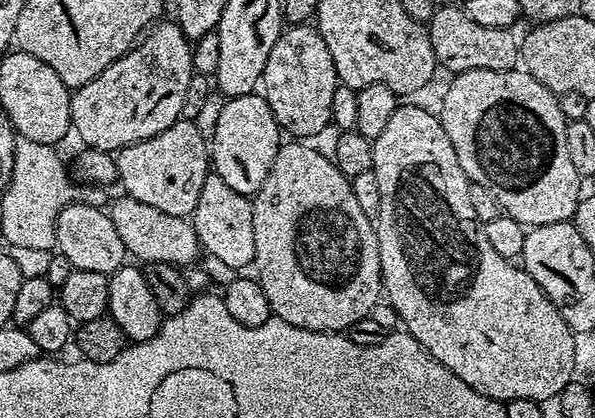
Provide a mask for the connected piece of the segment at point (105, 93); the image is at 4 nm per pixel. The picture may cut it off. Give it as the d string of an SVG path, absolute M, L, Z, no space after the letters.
M177 22L153 24L141 36L139 42L108 65L88 85L77 88L70 96L70 125L73 134L83 139L86 147L95 147L101 151L117 153L122 148L136 141L144 141L156 137L156 133L164 133L176 120L182 118L184 109L184 93L188 93L188 81L195 75L191 40L177 25Z

